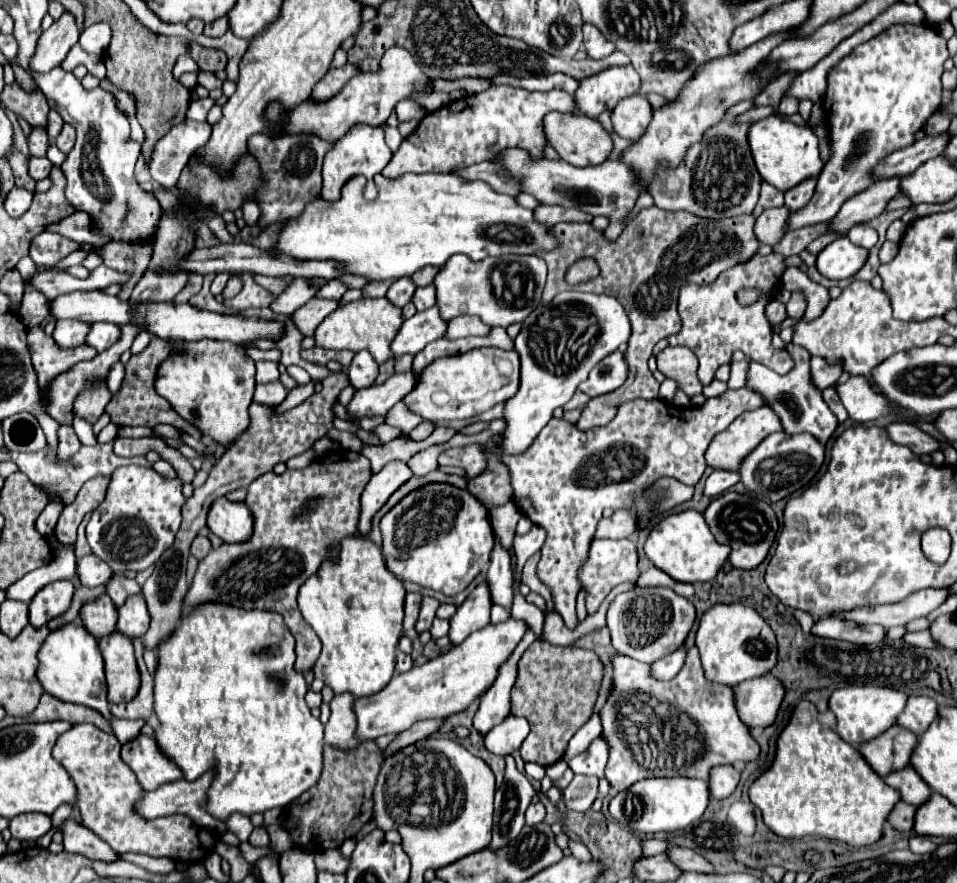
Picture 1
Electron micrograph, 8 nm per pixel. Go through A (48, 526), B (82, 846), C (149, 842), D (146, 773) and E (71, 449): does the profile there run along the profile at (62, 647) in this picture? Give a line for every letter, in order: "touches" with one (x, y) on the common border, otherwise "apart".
A: apart
B: apart
C: touches (117, 738)
D: touches (131, 739)
E: apart

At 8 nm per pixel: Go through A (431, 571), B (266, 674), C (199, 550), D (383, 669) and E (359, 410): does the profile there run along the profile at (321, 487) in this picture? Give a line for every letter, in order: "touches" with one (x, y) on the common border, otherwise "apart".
A: apart
B: touches (260, 609)
C: touches (206, 555)
D: touches (302, 584)
E: apart

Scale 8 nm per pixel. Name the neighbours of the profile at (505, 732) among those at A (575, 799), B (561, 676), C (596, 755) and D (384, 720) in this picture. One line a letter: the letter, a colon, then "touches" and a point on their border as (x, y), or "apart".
A: apart
B: touches (528, 723)
C: apart
D: apart

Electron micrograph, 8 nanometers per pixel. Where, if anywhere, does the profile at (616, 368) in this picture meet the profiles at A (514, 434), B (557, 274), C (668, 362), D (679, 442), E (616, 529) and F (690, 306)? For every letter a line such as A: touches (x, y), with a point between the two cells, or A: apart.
A: touches (595, 365)
B: touches (619, 385)
C: apart
D: apart
E: apart
F: apart

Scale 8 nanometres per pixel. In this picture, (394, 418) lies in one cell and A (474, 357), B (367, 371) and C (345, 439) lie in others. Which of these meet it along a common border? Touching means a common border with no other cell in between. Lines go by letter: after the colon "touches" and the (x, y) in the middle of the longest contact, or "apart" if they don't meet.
A: touches (411, 410)
B: apart
C: apart

